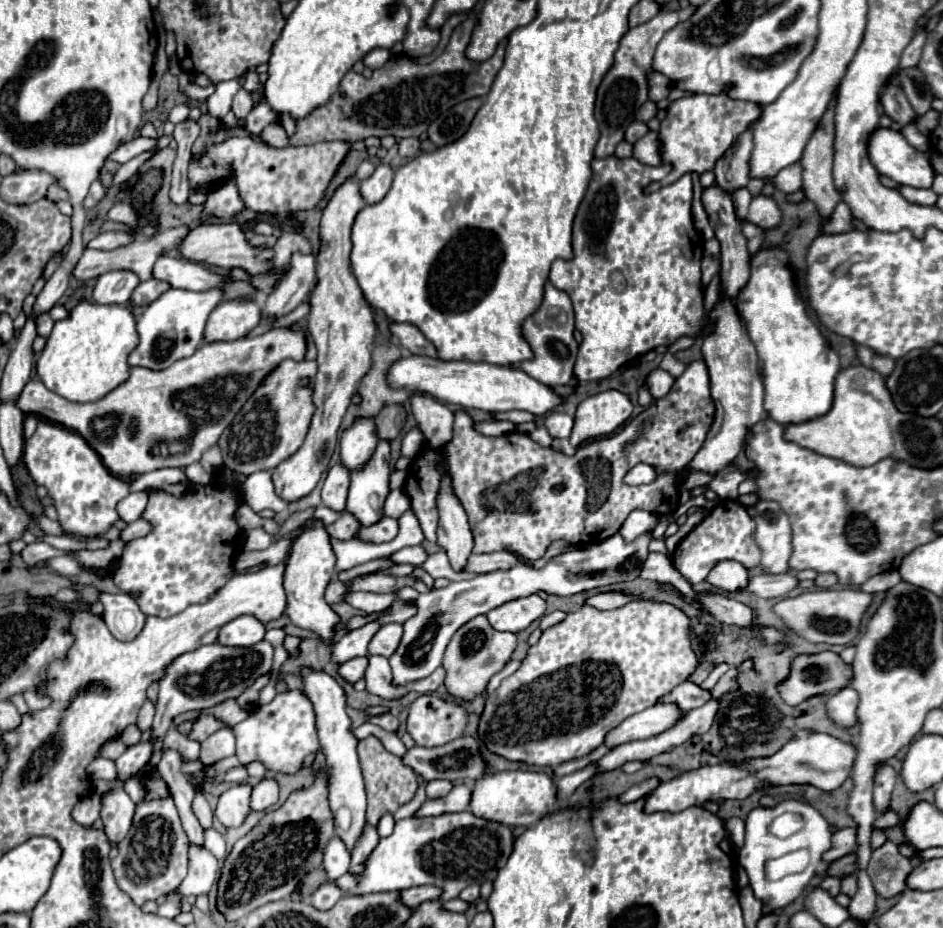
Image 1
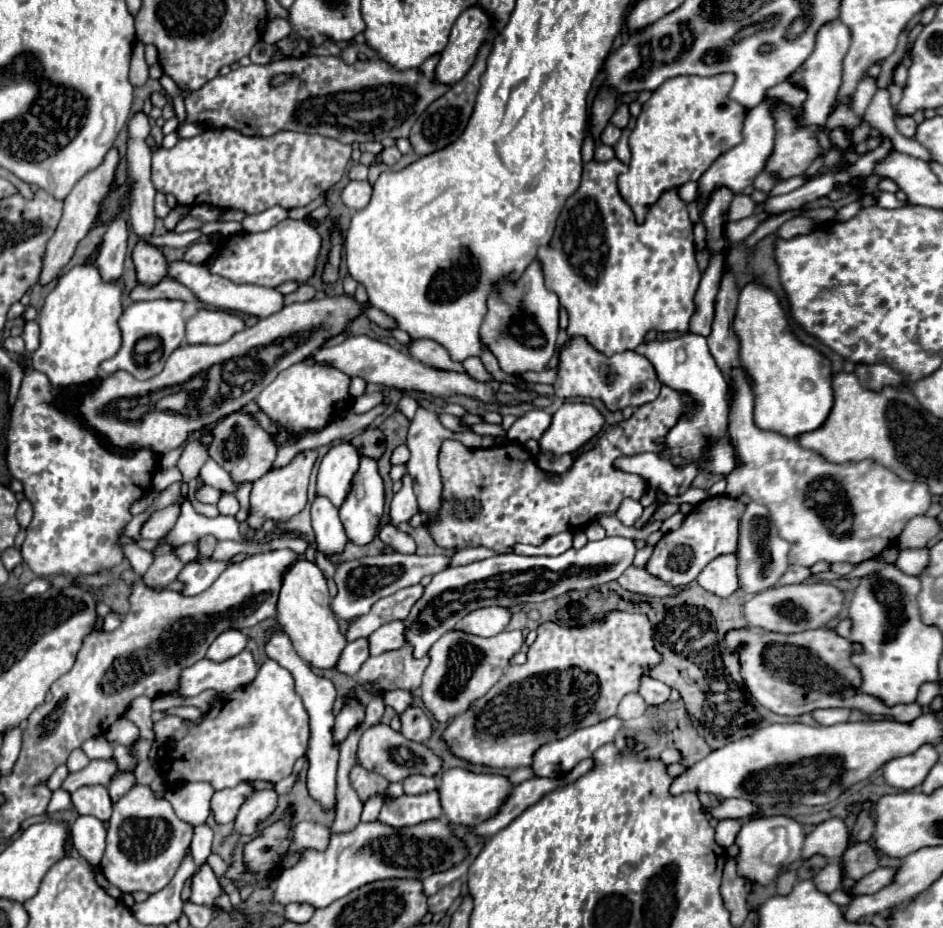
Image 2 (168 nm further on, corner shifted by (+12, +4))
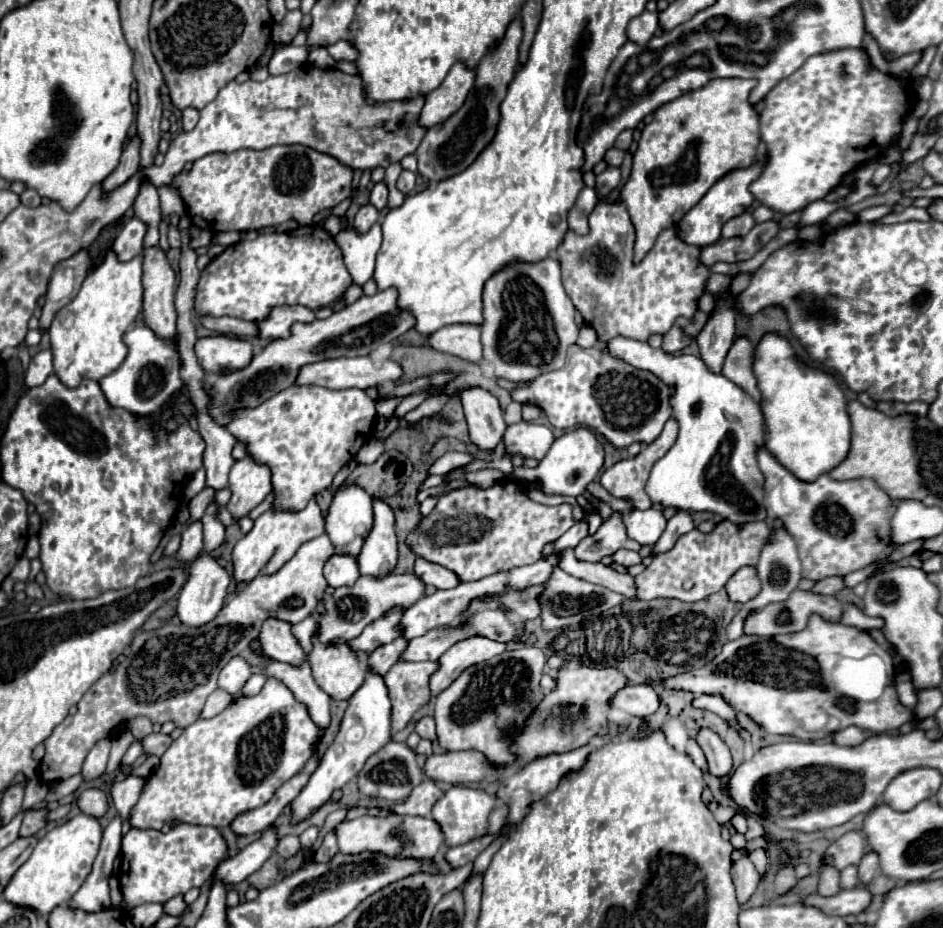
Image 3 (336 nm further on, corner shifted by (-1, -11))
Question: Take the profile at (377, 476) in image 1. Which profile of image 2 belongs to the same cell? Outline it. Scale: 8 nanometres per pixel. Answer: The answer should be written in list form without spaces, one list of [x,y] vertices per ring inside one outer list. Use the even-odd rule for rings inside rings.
[[[362,455],[360,459],[360,469],[356,471],[354,479],[352,479],[352,487],[340,507],[340,519],[344,523],[346,535],[350,541],[354,541],[356,545],[366,545],[372,541],[372,537],[378,531],[380,519],[384,515],[384,485],[382,485],[382,477],[378,473],[378,465],[372,457]]]

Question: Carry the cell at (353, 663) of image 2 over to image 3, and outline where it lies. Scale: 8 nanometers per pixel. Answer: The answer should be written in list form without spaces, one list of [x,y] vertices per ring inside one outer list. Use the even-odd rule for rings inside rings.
[[[399,636],[391,644],[383,644],[381,648],[377,648],[377,652],[369,654],[369,668],[377,668],[377,672],[381,672],[381,676],[383,676],[401,658],[407,644],[409,642],[403,636]]]

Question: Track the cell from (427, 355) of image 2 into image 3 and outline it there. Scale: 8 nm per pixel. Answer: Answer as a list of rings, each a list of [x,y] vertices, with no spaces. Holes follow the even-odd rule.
[[[469,388],[459,396],[463,402],[471,442],[481,450],[493,450],[501,442],[507,428],[497,398],[483,388]]]

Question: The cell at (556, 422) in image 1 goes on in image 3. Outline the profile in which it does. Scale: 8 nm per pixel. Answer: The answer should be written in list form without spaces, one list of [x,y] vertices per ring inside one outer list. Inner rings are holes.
[[[533,422],[511,424],[507,426],[503,436],[507,456],[523,456],[535,460],[541,460],[549,452],[553,440],[555,436],[551,428]]]

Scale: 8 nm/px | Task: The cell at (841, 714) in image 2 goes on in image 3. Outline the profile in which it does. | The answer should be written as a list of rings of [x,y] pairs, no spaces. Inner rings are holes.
[[[853,726],[841,730],[841,732],[837,732],[837,734],[833,736],[833,742],[839,744],[839,746],[857,746],[857,744],[861,744],[863,740],[865,740],[863,730],[853,728]]]

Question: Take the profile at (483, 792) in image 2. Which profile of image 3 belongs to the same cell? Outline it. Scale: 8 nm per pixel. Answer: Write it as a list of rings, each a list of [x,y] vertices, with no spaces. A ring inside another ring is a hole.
[[[453,786],[449,792],[445,792],[443,798],[439,798],[431,810],[431,818],[437,822],[437,826],[441,828],[443,836],[445,836],[445,844],[451,846],[459,846],[459,844],[467,844],[475,838],[481,838],[485,834],[485,824],[489,818],[489,812],[495,806],[495,796],[489,796],[483,790],[473,790],[473,788],[465,788],[465,786]]]

